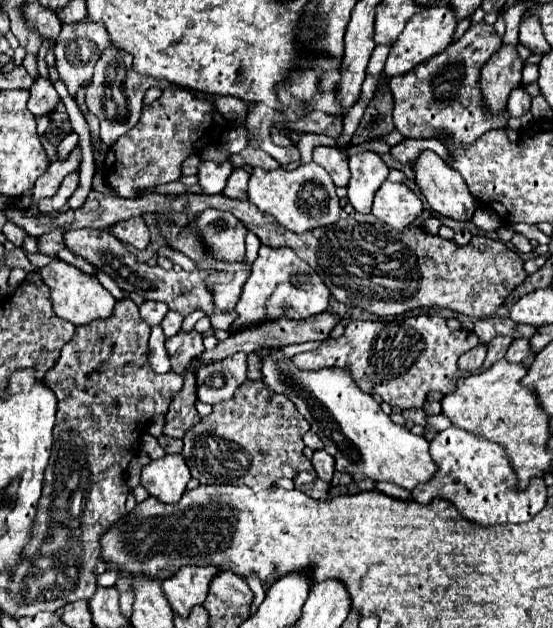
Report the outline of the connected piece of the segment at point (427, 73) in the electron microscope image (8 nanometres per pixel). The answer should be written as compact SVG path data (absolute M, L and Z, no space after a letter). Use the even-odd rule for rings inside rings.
M472 25L458 41L452 41L442 53L428 59L416 69L388 79L388 87L394 97L394 125L406 139L438 139L442 133L444 141L458 147L472 145L482 133L490 129L506 127L506 121L488 117L482 107L482 93L478 87L482 65L500 49L502 41L494 33L492 25ZM462 95L468 95L468 105L460 103Z

